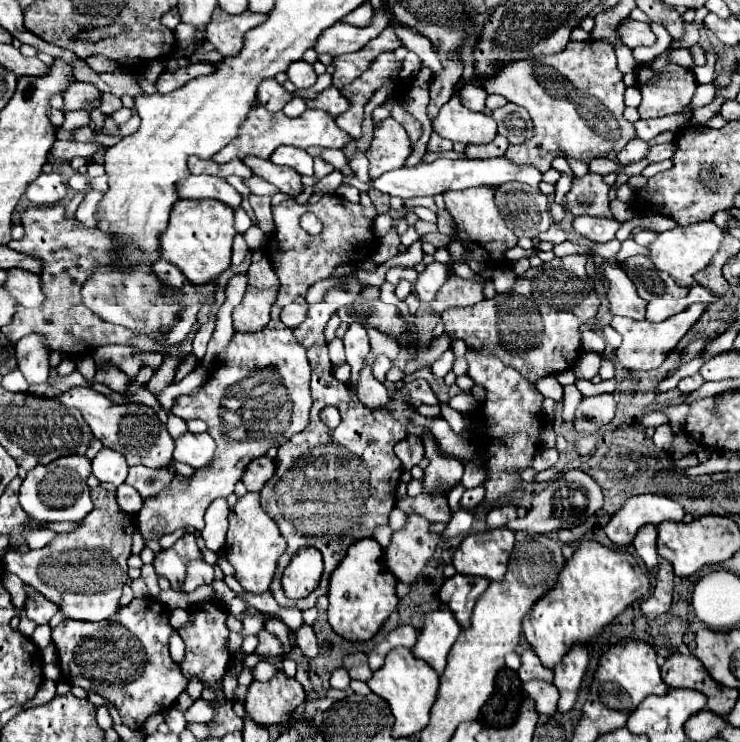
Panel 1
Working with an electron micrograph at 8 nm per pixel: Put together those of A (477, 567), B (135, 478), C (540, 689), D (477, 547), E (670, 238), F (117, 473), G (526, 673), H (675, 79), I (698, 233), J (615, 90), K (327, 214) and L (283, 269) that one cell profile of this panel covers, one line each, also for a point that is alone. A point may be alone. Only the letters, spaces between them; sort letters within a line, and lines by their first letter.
A D
B
C
E I
F
G
H
J
K L

